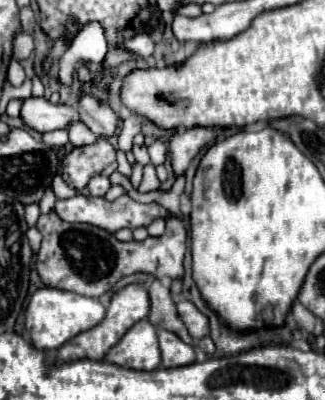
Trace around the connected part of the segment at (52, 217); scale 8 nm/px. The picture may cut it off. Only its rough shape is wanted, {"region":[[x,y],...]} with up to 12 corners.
{"region":[[41,215],[45,285],[101,297],[125,275],[183,279],[187,231],[121,243]]}

